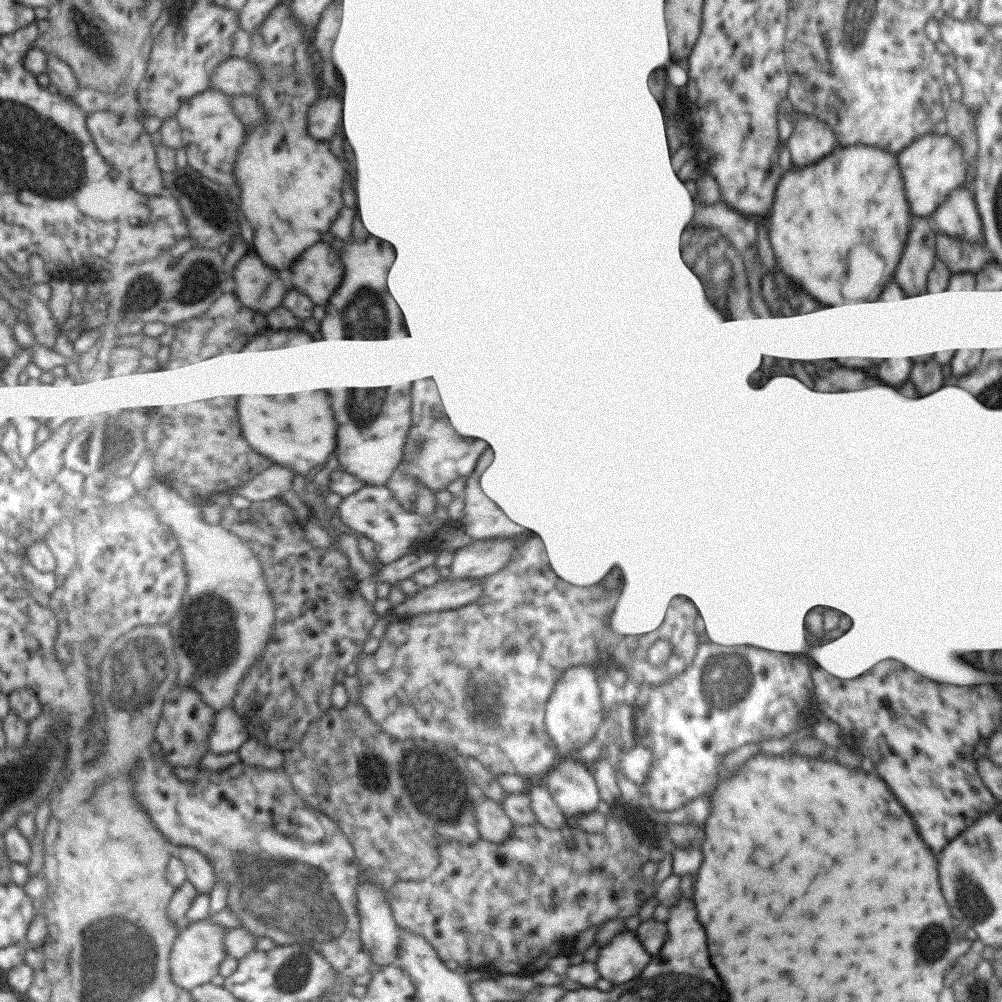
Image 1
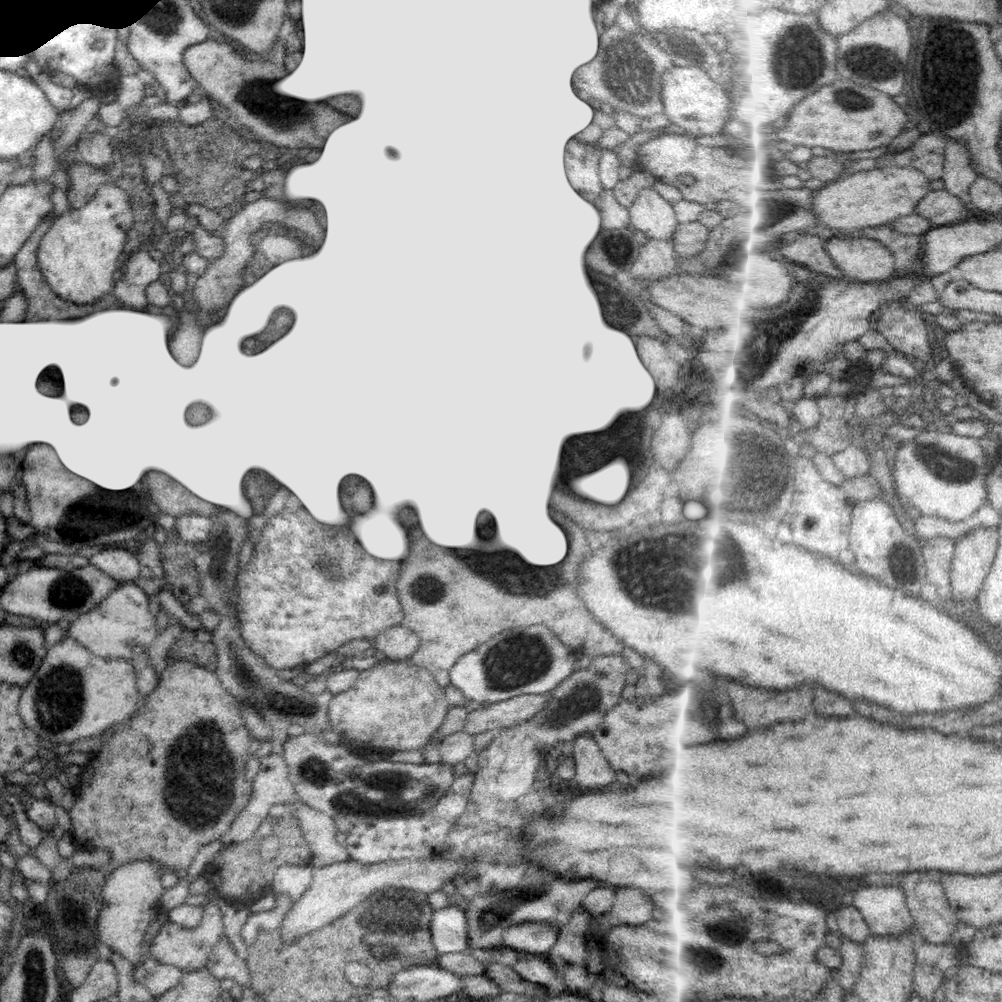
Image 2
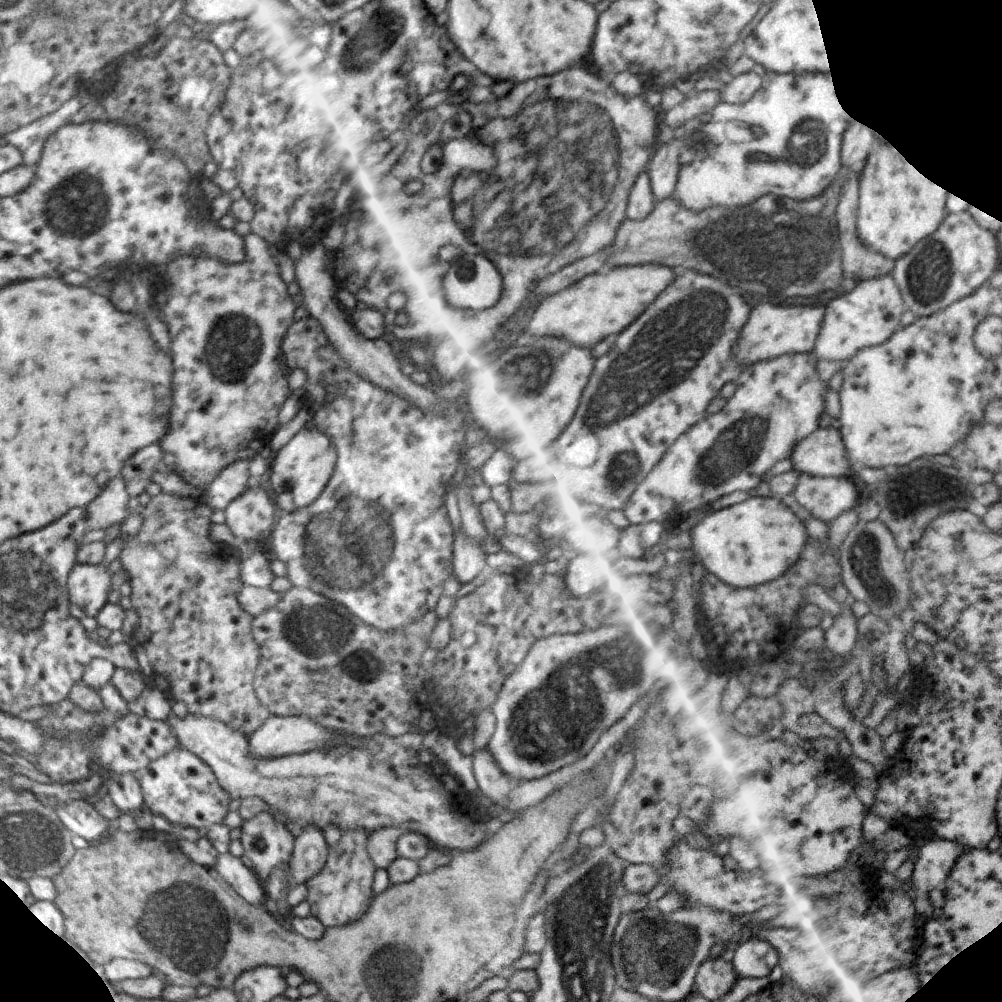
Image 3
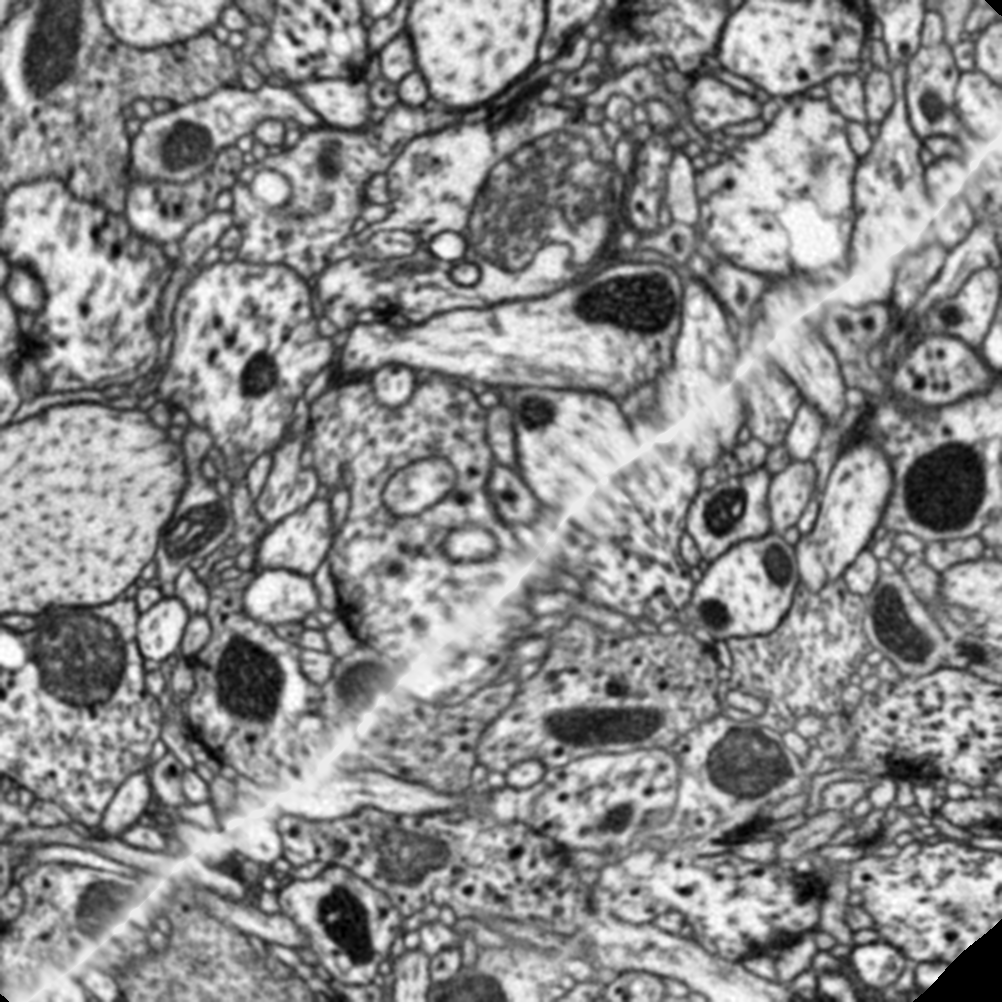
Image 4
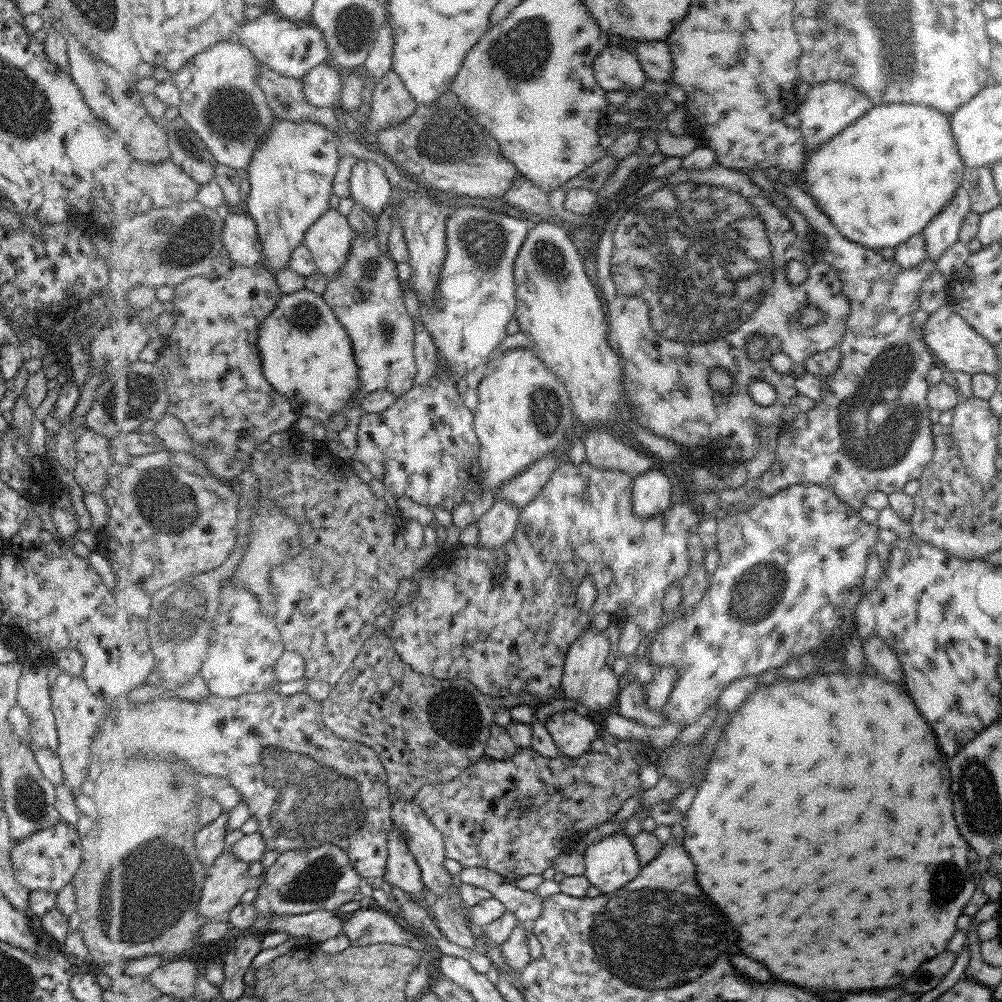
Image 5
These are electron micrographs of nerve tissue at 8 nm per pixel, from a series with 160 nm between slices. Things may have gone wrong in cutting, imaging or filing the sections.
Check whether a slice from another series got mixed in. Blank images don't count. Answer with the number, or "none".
2

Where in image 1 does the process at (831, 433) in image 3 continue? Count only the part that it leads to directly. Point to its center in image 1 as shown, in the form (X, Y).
(318, 274)

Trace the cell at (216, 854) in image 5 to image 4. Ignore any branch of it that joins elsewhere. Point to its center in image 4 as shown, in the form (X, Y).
(443, 965)

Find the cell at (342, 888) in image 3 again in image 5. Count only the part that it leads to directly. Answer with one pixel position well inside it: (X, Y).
(226, 884)

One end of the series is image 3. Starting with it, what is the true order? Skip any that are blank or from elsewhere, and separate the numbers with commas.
3, 1, 5, 4

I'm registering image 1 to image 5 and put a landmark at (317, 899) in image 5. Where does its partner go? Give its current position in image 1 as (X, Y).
(288, 996)

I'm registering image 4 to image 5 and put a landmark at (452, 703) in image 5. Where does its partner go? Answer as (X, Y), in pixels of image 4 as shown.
(379, 680)

